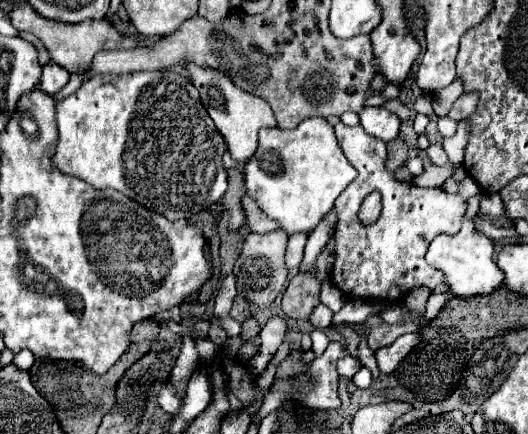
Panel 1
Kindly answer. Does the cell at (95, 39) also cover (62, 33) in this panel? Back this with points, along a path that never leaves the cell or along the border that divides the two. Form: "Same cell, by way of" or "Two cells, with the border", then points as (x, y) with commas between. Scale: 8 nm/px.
Same cell, by way of (79, 40)

